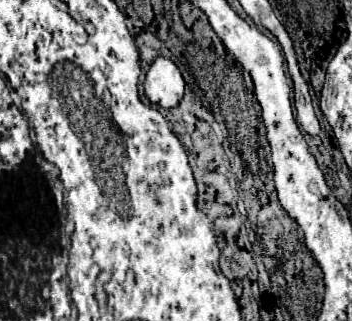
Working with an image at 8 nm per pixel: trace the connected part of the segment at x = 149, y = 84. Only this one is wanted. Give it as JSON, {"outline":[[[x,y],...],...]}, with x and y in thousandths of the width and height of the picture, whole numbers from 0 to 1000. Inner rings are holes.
{"outline":[[[446,178],[418,221],[406,277],[429,321],[486,340],[486,333],[503,333],[509,315],[520,308],[526,252],[514,240],[509,209],[486,184]]]}

